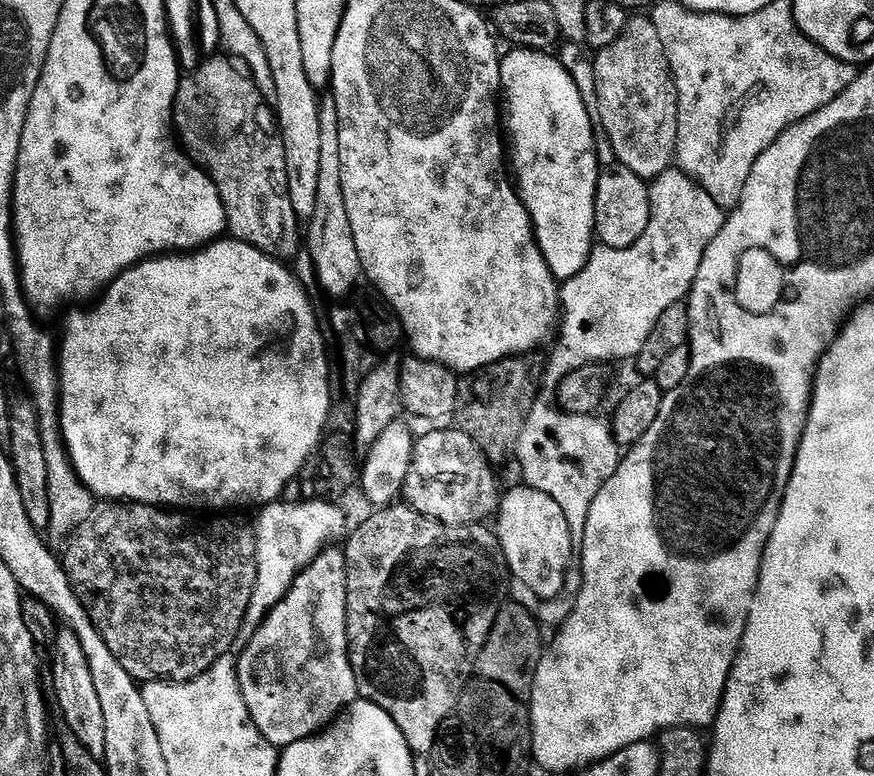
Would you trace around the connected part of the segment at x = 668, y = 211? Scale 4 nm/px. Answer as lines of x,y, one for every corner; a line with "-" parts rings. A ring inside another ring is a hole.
676,166
651,181
649,194
650,204
660,204
660,200
664,200
664,212
656,208
656,216
650,216
646,234
642,234
642,238
638,238
638,242
628,249
605,248
599,252
597,247
593,247
588,259
592,263
592,300
600,304
600,316
608,316
608,308
616,308
616,312
636,312
636,320
632,320
632,316
616,320
616,328
620,328
620,332
650,332
648,324
654,324
652,316
660,316
668,307
681,303
687,297
696,281
698,266
708,243
720,233
726,219
725,209
720,208
704,188
-
656,252
664,252
664,256
680,256
680,260
660,260
664,268
656,268

